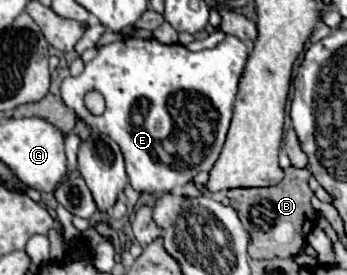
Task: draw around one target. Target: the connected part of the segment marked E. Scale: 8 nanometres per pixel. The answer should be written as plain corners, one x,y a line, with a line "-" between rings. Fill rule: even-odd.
226,36
222,44
202,52
190,52
182,44
160,44
154,38
122,38
100,48
98,56
86,62
80,76
66,77
60,92
64,104
72,108
78,118
118,142
126,158
126,174
134,190
150,194
170,192
190,182
198,172
212,170
216,164
230,128
238,82
240,74
244,74
246,60
248,48
236,36
-
90,90
98,90
106,100
106,110
100,116
90,114
84,106
84,94

